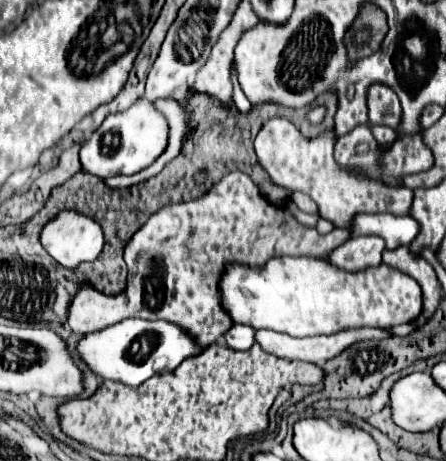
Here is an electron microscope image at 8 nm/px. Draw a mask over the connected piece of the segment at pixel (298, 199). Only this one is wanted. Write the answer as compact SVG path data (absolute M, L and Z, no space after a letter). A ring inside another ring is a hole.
M293 193L293 203L301 209L301 211L305 211L305 213L315 213L317 211L317 203L313 203L313 199L309 199L309 195L305 195L305 193Z

